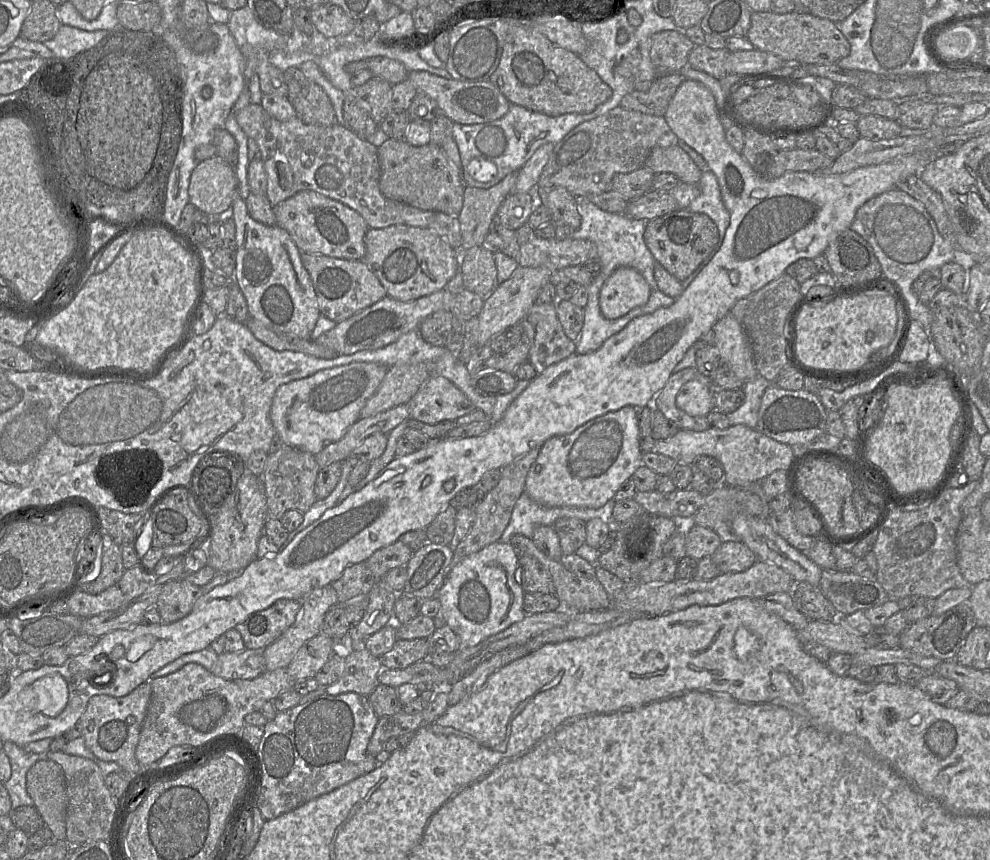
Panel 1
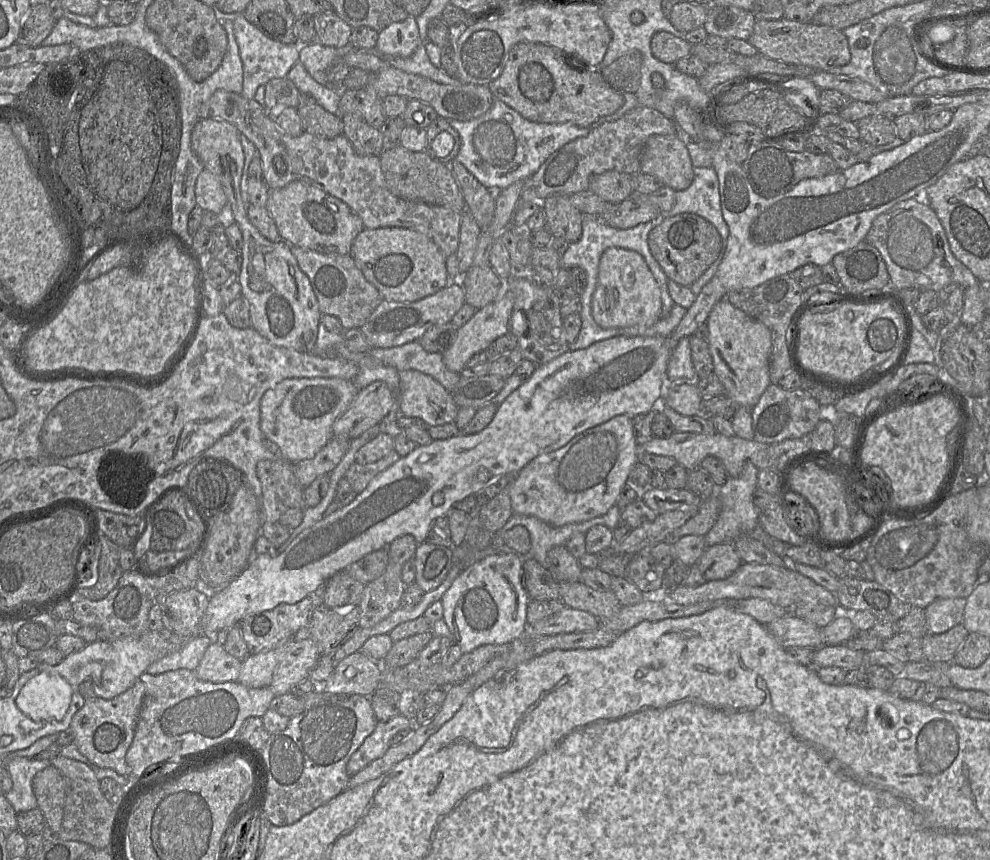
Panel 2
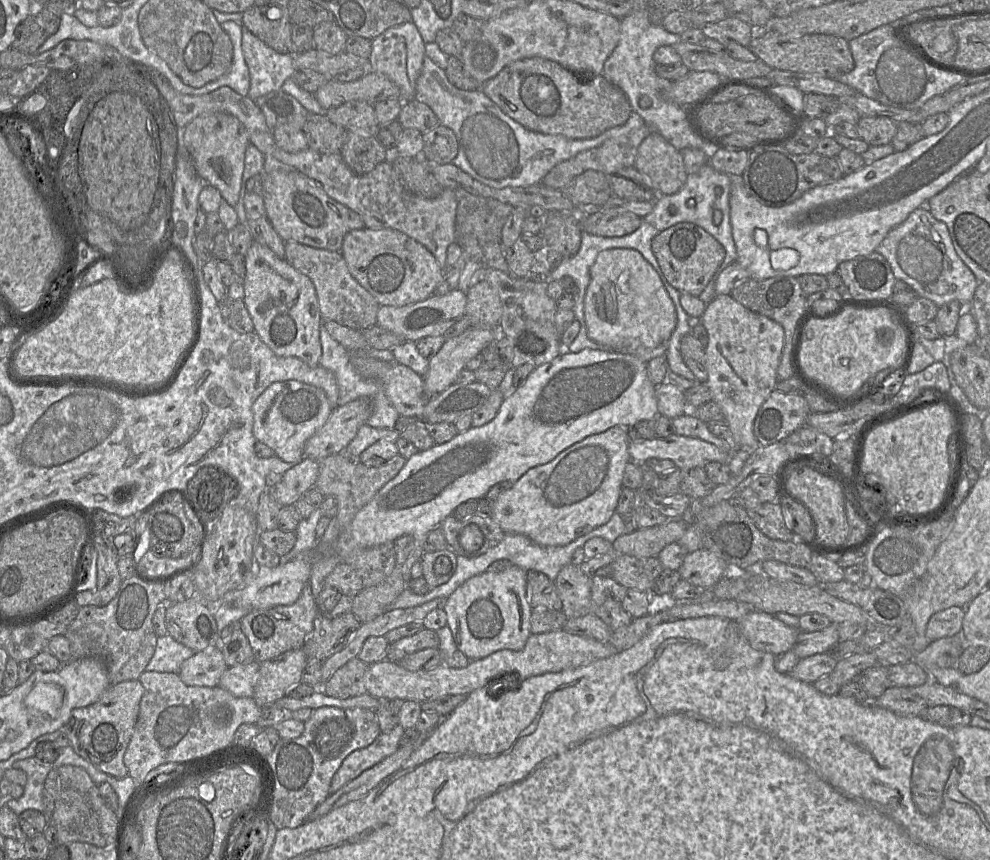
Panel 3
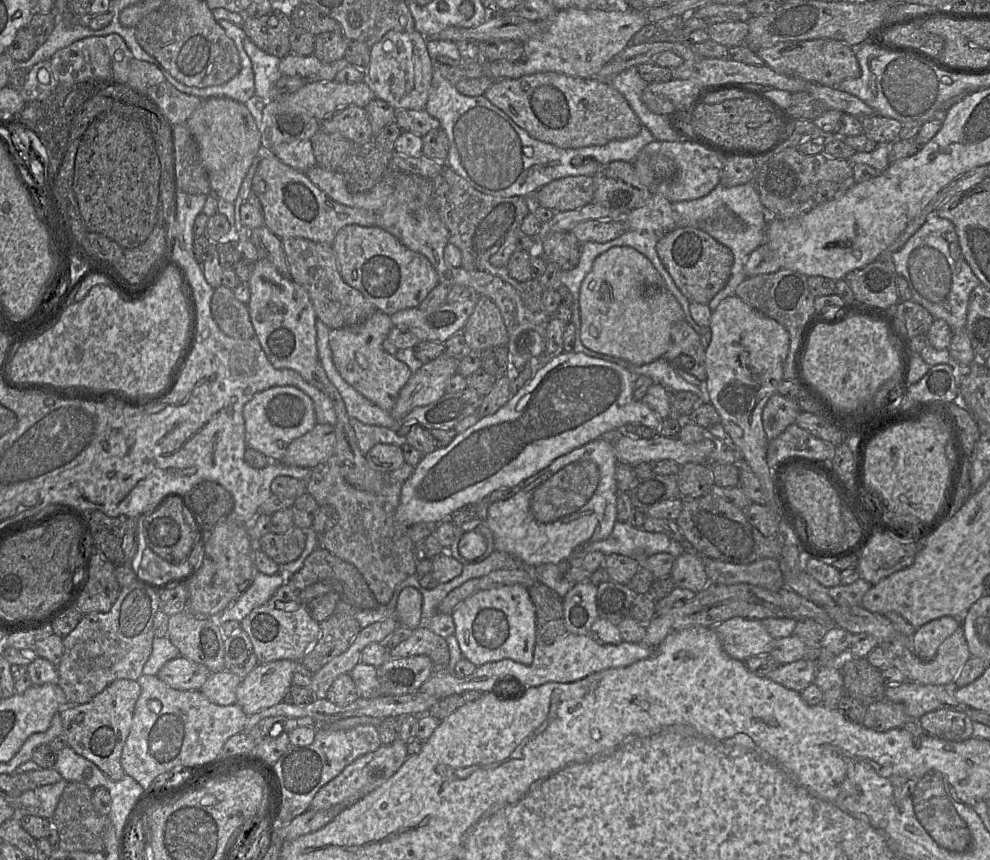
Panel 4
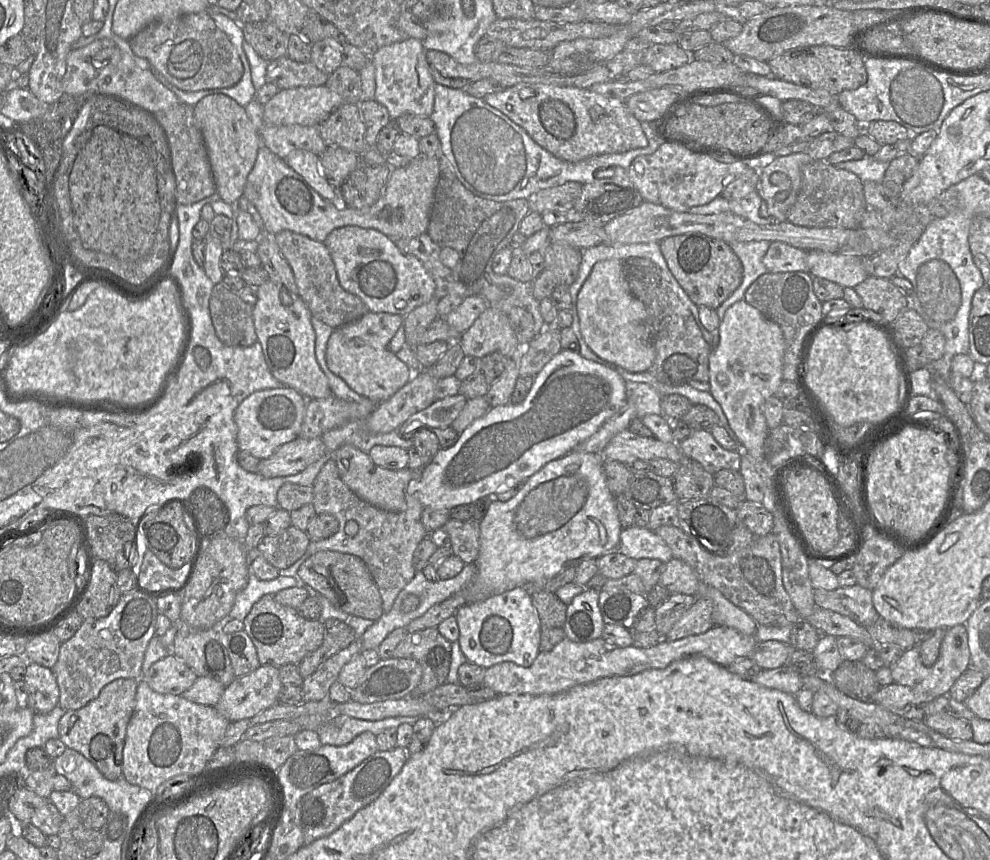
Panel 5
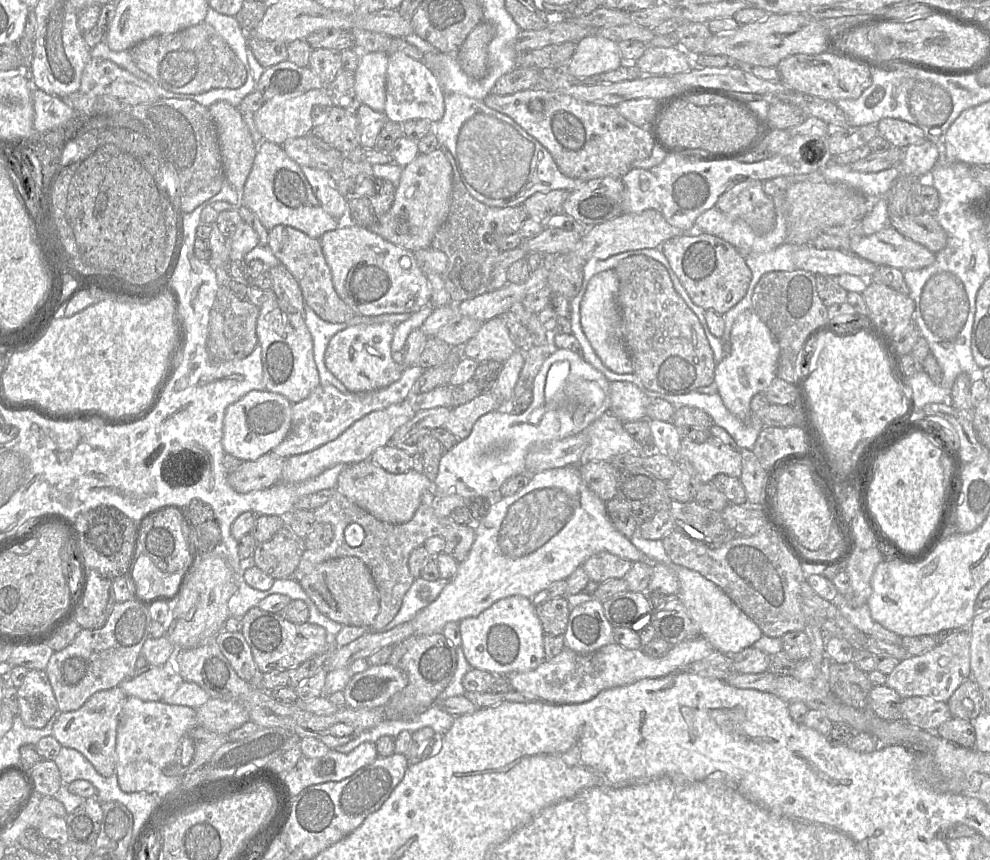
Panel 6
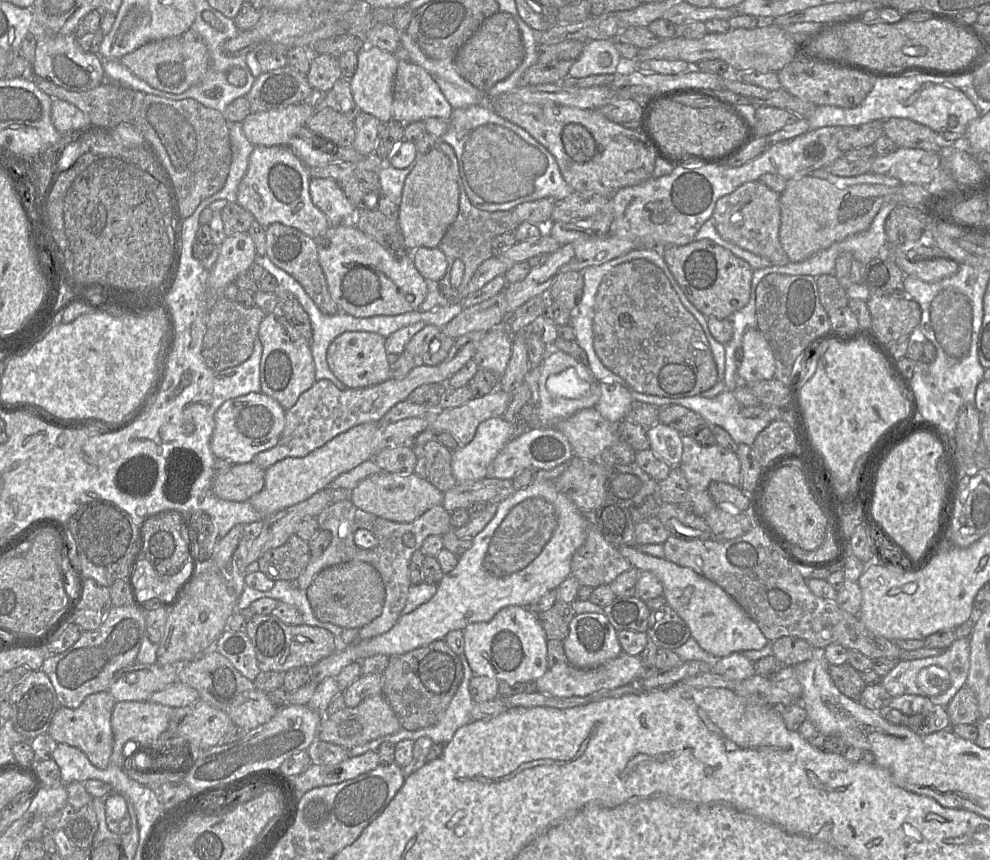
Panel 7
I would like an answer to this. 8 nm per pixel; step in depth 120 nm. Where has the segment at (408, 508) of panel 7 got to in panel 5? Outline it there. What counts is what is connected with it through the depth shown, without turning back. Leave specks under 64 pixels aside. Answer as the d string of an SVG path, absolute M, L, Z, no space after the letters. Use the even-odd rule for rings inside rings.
M344 444L334 453L329 454L336 462L341 480L358 497L385 511L402 512L406 510L406 488L412 480L412 471L409 468L392 471L380 467L371 460L368 453L351 444Z

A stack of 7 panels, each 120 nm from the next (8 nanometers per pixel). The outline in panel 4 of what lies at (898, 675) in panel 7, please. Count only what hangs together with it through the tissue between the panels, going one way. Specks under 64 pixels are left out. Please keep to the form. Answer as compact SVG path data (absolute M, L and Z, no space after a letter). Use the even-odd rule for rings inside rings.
M960 626L942 642L932 661L923 662L909 650L897 658L896 667L905 674L907 681L921 685L952 686L970 657L964 630Z

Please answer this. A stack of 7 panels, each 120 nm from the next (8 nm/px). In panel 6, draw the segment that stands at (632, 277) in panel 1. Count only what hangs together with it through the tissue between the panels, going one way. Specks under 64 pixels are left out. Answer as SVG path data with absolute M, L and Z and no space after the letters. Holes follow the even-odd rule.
M614 270L594 275L588 282L580 306L582 330L602 363L618 374L633 373L633 365L621 338L621 314L617 306L618 279Z

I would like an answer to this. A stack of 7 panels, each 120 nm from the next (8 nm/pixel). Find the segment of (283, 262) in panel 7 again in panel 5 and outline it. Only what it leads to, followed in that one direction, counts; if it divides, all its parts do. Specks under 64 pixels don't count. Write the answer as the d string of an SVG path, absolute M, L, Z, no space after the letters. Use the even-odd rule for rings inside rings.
M283 230L275 235L281 255L289 264L301 297L311 315L333 329L349 324L368 311L365 303L346 291L339 283L329 250L323 242L315 241L300 233Z

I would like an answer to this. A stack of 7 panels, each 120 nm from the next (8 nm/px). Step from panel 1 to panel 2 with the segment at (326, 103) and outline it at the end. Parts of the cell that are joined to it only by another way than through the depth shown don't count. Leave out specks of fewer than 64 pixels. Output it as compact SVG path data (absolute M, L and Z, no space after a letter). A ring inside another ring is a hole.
M300 93L296 110L304 132L325 139L343 134L341 117L326 111L311 95Z

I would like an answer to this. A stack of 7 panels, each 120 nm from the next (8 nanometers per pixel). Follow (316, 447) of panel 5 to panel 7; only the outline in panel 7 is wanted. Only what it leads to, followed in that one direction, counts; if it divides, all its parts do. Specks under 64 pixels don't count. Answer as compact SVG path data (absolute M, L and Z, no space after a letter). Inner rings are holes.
M252 461L242 464L232 464L227 472L215 475L212 481L212 491L216 497L222 500L247 501L264 487L265 470Z

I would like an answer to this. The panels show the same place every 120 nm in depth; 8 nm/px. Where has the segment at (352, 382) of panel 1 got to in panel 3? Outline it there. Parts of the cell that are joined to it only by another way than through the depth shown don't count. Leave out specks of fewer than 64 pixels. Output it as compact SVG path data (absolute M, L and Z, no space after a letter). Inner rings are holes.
M297 380L274 382L268 386L252 405L253 435L266 444L281 460L298 464L304 456L306 441L329 418L333 407L323 390Z

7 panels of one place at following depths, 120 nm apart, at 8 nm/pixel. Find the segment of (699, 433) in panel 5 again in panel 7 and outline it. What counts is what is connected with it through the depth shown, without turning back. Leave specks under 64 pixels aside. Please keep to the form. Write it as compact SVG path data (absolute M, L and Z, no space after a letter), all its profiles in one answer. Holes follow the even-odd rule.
M682 435L680 469L692 488L708 489L711 482L741 487L741 464L736 453L719 444L701 446L690 435Z

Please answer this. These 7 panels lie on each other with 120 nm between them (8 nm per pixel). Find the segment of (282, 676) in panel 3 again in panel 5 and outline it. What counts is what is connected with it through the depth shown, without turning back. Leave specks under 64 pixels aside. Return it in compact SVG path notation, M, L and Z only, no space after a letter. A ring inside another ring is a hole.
M260 665L247 675L235 677L215 708L230 722L251 718L280 703L282 688L279 667Z

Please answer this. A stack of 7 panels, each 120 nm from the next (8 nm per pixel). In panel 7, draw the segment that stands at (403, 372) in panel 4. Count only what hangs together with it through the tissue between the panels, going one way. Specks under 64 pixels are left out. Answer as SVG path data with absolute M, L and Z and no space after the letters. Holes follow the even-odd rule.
M349 331L337 336L327 350L327 363L335 377L347 388L364 388L390 379L390 364L383 336L364 331Z

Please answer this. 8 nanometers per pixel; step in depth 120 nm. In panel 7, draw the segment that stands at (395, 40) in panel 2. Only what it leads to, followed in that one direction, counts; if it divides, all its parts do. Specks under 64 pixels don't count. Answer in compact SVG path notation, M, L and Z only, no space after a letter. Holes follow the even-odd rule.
M399 60L393 85L393 117L401 124L425 121L428 118L449 120L453 112L434 77L410 61Z

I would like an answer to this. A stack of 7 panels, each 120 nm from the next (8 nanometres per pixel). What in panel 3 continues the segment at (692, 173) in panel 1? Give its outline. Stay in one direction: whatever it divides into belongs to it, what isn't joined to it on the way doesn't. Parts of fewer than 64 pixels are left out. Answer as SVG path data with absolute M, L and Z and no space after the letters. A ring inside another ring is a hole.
M656 132L639 145L634 167L662 195L678 192L688 177L681 151Z

